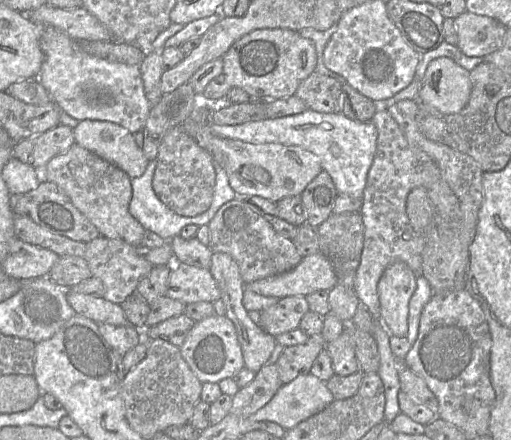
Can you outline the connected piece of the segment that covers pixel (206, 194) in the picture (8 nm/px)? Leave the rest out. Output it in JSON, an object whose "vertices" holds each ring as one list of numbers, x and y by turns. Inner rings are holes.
{"vertices":[[181,126,170,129,158,151,153,189,157,197,172,211,194,217,207,211,213,201,216,171,210,152,202,148]]}

